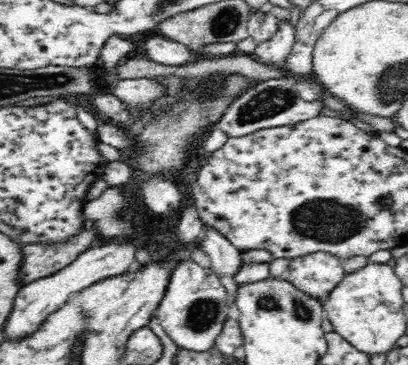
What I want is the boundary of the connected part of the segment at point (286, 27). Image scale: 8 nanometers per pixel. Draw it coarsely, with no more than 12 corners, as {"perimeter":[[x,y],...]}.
{"perimeter":[[279,21],[273,39],[260,43],[254,56],[284,69],[294,45],[295,29]]}

